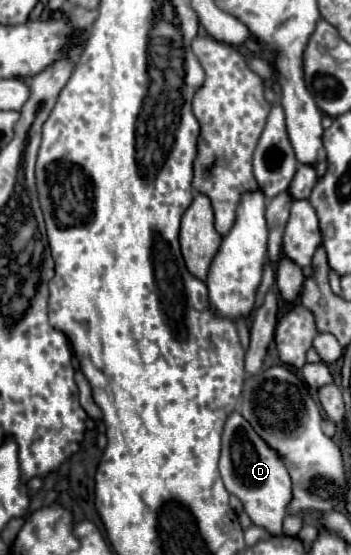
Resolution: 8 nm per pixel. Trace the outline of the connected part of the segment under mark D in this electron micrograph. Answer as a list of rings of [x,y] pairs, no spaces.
[[[233,412],[225,424],[219,472],[227,492],[241,500],[251,522],[267,528],[273,536],[281,536],[285,508],[291,500],[291,478],[279,456],[255,434],[255,430],[239,412]]]

